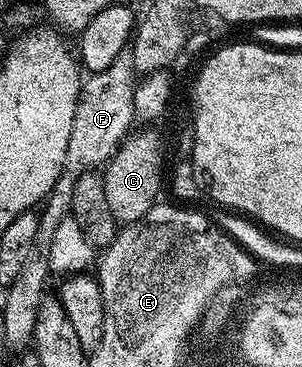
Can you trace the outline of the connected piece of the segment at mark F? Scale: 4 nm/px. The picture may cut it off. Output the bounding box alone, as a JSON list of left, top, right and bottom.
[29,51,135,268]

